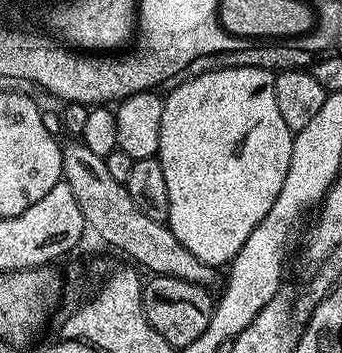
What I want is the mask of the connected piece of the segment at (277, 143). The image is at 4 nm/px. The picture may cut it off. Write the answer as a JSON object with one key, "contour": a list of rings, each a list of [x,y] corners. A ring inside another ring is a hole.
{"contour":[[[226,67],[223,70],[208,71],[207,74],[190,78],[186,83],[180,84],[176,89],[165,95],[160,116],[160,144],[158,145],[157,159],[160,168],[164,168],[164,180],[168,183],[168,204],[170,205],[170,230],[188,248],[188,252],[199,263],[215,262],[216,265],[225,267],[231,263],[244,247],[252,230],[260,224],[260,220],[268,215],[268,210],[276,201],[276,196],[283,187],[284,178],[288,173],[289,161],[292,155],[295,131],[284,124],[284,116],[280,116],[280,104],[276,104],[274,91],[275,75],[262,67]]]}

